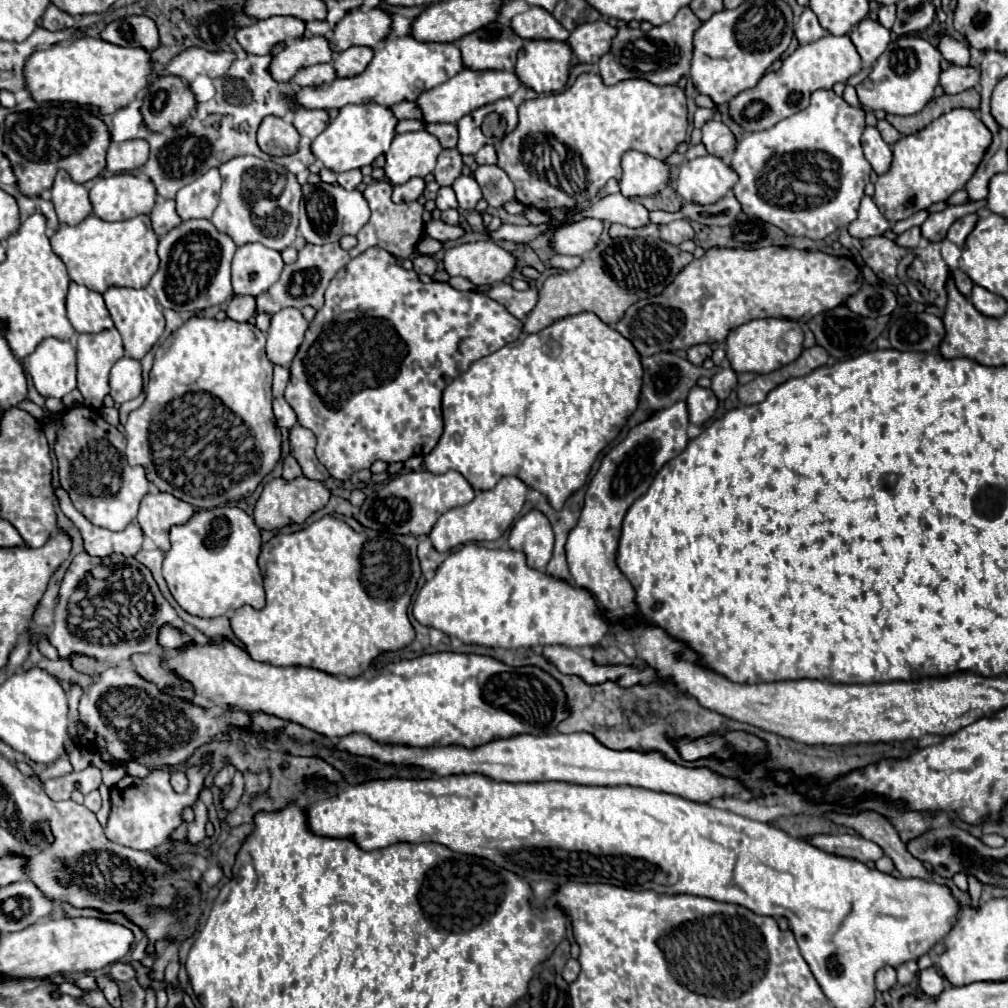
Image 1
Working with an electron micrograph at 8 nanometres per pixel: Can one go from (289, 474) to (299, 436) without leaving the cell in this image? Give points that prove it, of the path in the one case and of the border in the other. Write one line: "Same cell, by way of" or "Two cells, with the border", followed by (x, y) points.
Two cells, with the border (291, 455), (298, 461), (298, 464), (302, 469), (303, 475)

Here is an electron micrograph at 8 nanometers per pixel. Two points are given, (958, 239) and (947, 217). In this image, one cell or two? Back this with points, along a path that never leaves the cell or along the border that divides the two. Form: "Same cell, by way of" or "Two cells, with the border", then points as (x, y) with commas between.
Two cells, with the border (945, 238), (950, 226), (956, 220), (968, 214), (979, 214)

